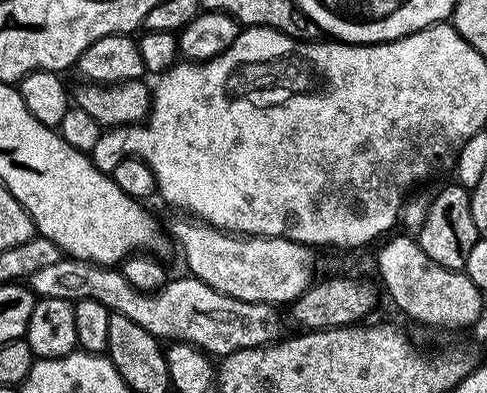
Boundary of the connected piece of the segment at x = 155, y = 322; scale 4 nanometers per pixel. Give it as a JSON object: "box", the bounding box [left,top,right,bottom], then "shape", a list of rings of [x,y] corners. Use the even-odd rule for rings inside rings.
{"box":[26,255,281,359],"shape":[[[67,255],[61,256],[58,263],[42,267],[27,277],[26,284],[37,298],[66,299],[73,303],[78,301],[93,301],[102,303],[102,307],[112,310],[118,315],[126,315],[126,319],[134,319],[138,327],[146,327],[150,335],[161,339],[175,339],[177,342],[194,345],[197,349],[216,359],[223,359],[230,356],[239,349],[261,349],[264,345],[271,345],[281,340],[280,313],[281,310],[275,305],[266,303],[246,303],[242,299],[234,299],[230,295],[222,295],[222,291],[214,291],[214,287],[206,287],[196,277],[183,275],[184,277],[173,276],[159,289],[151,293],[143,293],[126,275],[116,267],[106,265],[94,265],[90,261],[80,261],[77,257]]]}

